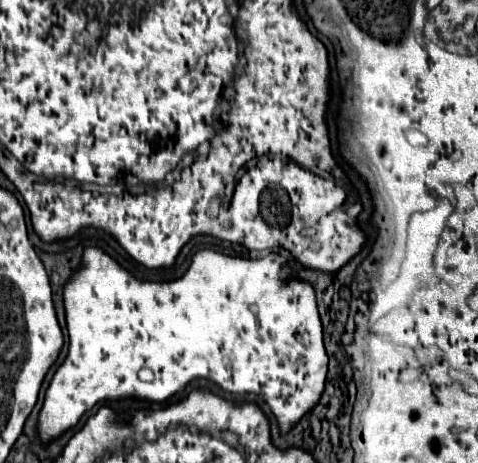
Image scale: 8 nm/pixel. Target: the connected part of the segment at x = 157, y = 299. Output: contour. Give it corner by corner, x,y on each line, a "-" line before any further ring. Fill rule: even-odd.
85,247
83,257
81,257
81,267
69,277
69,281
63,287
63,305
65,305
65,317
67,317
67,331
69,331
69,351
65,361
61,363
61,367
57,367
47,393
45,393
45,401
43,407
39,411
39,419
37,419
37,435
41,445
49,445
51,441
55,441
57,437
61,437
67,429
75,427
75,423
79,423
79,419
89,411
89,407
95,407
101,401
119,401
119,399
139,399
139,401
167,401
169,397
173,397
175,393
183,391
191,381
195,379
205,379
215,383
217,387
221,387
227,393
253,393
259,395
271,409
271,413
277,419
279,425
279,433
285,435
289,433
303,415
307,415
321,399
321,393
325,389
325,375
327,375
327,353
323,347
323,329
321,329
321,319
319,319
319,311
317,311
317,299
315,299
315,291
309,283
299,281
299,279
287,279
283,277
285,271
285,261
281,259
281,255
271,253
263,259
248,259
241,256
226,255
217,253
213,249
201,249
193,255
189,269
173,281
165,281
165,283
145,283
135,279
127,269
123,269
115,259
111,259
101,247
-
249,323
259,325
257,331
253,331
253,327
247,327
-
139,369
151,369
155,373
155,379
151,383
145,383
137,377

